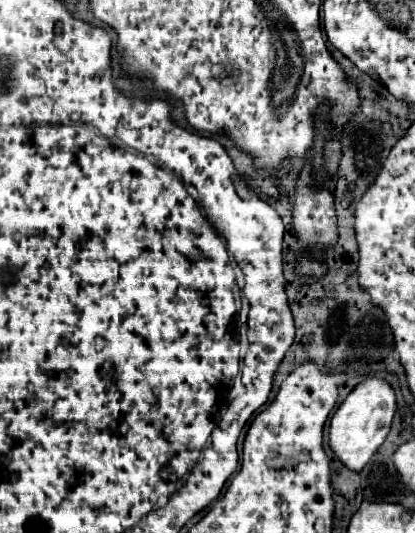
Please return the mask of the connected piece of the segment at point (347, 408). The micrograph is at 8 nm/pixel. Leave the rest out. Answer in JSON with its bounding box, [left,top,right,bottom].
[329,377,397,471]

